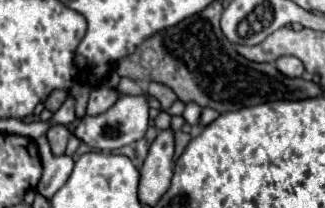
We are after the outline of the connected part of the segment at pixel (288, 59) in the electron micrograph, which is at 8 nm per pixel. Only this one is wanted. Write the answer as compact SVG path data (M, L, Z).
M283 56L283 58L279 58L275 64L277 64L279 72L283 72L285 76L291 76L291 78L301 76L301 74L305 72L303 62L301 62L299 58L295 58L295 56Z

